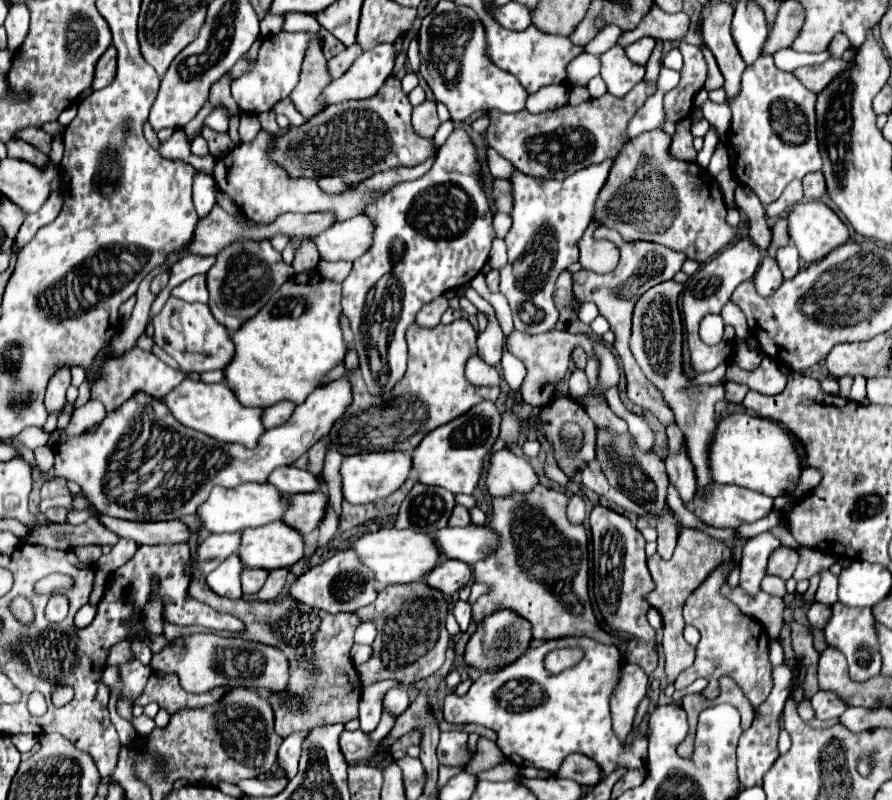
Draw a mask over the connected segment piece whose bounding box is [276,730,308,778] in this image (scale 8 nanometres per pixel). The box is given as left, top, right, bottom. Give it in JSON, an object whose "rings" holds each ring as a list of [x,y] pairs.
{"rings":[[[306,730],[304,732],[294,732],[292,736],[284,738],[280,750],[278,750],[278,758],[276,758],[276,764],[278,768],[284,770],[286,776],[294,778],[296,770],[298,770],[298,758],[300,758],[300,744],[302,740],[306,738]]]}

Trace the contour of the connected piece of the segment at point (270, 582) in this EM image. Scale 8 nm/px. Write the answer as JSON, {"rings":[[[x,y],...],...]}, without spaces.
{"rings":[[[276,568],[276,570],[272,570],[270,574],[268,574],[268,580],[266,580],[266,584],[262,586],[262,590],[258,592],[258,594],[254,594],[254,596],[244,596],[244,600],[274,600],[280,592],[282,592],[282,588],[284,588],[284,582],[286,582],[286,576],[288,576],[288,568]]]}

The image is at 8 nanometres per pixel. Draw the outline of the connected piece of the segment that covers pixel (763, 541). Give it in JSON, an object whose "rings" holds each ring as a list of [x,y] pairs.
{"rings":[[[770,532],[758,534],[754,538],[750,538],[744,544],[742,550],[742,560],[740,560],[740,588],[748,594],[756,594],[760,592],[760,582],[766,576],[766,562],[768,556],[780,548],[780,540],[776,536],[772,536]]]}

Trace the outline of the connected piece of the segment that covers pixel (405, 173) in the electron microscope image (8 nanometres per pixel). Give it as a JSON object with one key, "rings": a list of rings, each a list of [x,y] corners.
{"rings":[[[444,122],[438,128],[438,132],[434,136],[434,152],[430,154],[430,160],[424,160],[422,164],[418,164],[414,168],[394,168],[394,170],[388,170],[388,172],[380,172],[380,174],[364,180],[362,184],[358,184],[354,190],[350,190],[346,194],[340,194],[340,196],[330,196],[330,194],[322,192],[314,180],[308,180],[308,178],[296,178],[296,180],[292,180],[278,164],[270,162],[268,160],[268,144],[272,142],[274,136],[268,134],[268,132],[264,132],[264,130],[256,136],[256,140],[252,144],[240,144],[240,146],[234,148],[234,152],[228,156],[230,168],[228,168],[228,174],[224,176],[224,180],[222,180],[222,174],[218,174],[218,162],[216,162],[216,168],[214,168],[212,176],[220,184],[220,190],[224,190],[234,200],[234,204],[238,204],[238,208],[248,218],[252,218],[254,222],[270,224],[280,214],[289,212],[308,214],[320,212],[320,210],[332,210],[332,212],[336,212],[338,222],[340,222],[340,220],[348,220],[348,218],[360,214],[362,208],[364,208],[364,204],[370,202],[370,198],[372,198],[370,192],[386,192],[392,186],[396,186],[398,182],[416,180],[416,178],[424,176],[432,168],[432,164],[436,160],[436,154],[442,148],[442,144],[448,140],[450,130],[452,130],[452,122]]]}

